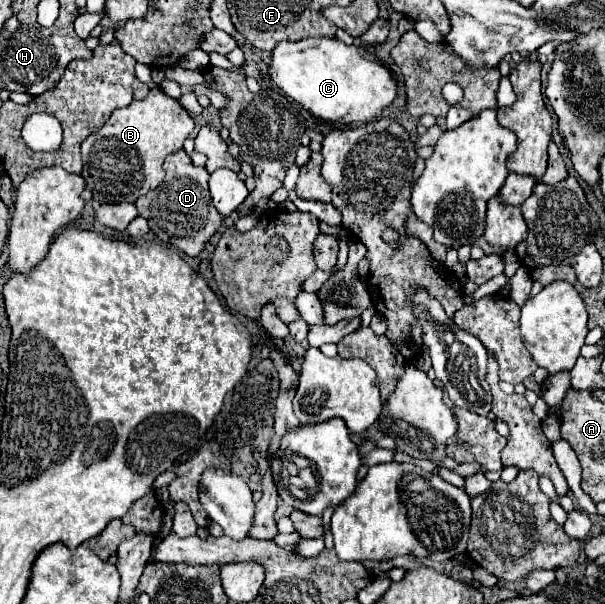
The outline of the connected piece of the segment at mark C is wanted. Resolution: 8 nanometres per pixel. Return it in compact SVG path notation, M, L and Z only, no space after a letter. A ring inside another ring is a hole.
M336 38L278 42L268 62L270 80L304 110L326 122L372 122L396 98L396 80L366 48L346 46Z

